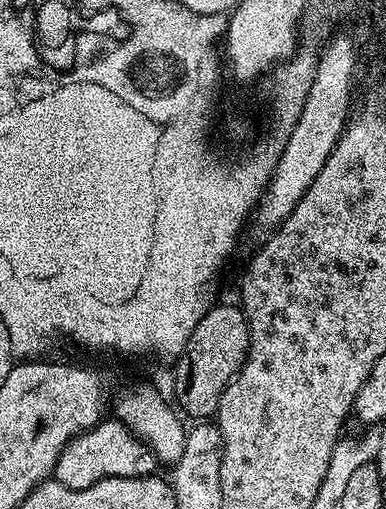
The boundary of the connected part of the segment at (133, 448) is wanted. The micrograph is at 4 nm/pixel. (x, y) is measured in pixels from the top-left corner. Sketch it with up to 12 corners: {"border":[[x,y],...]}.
{"border":[[119,420],[64,447],[55,481],[85,490],[158,466]]}

